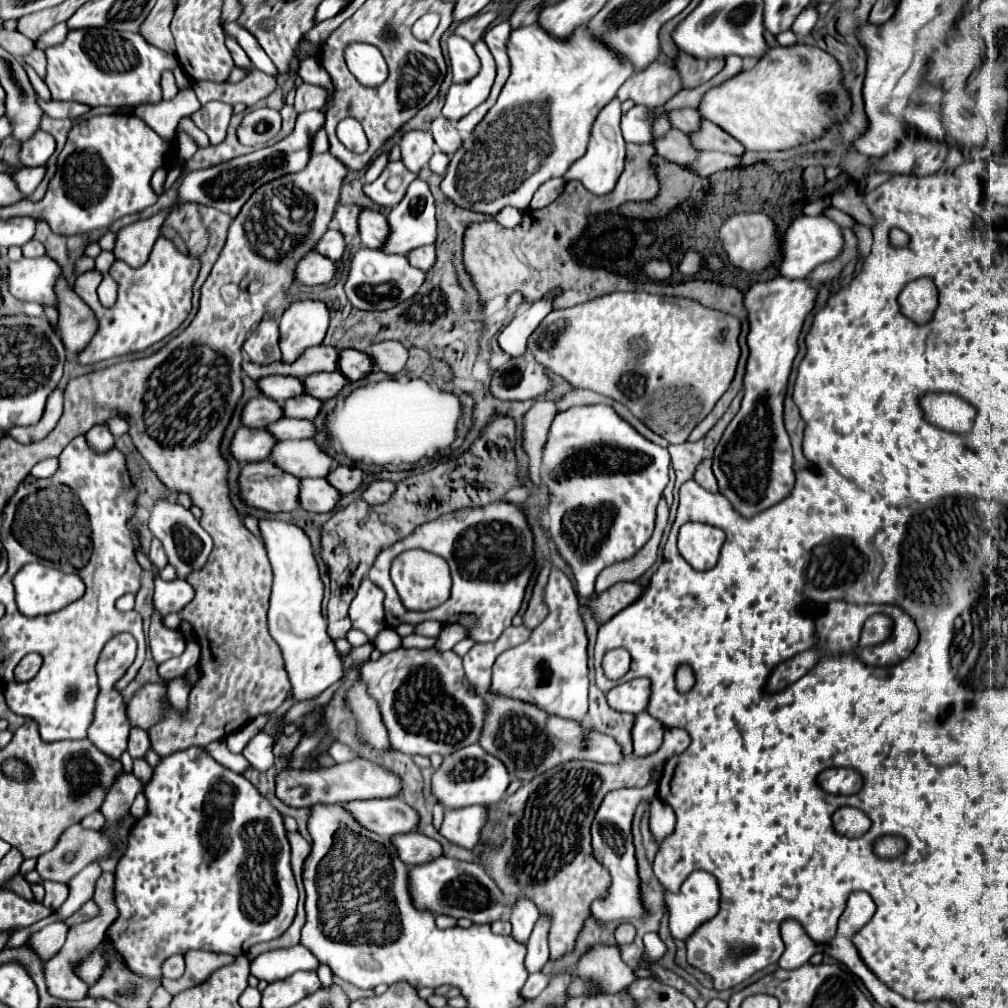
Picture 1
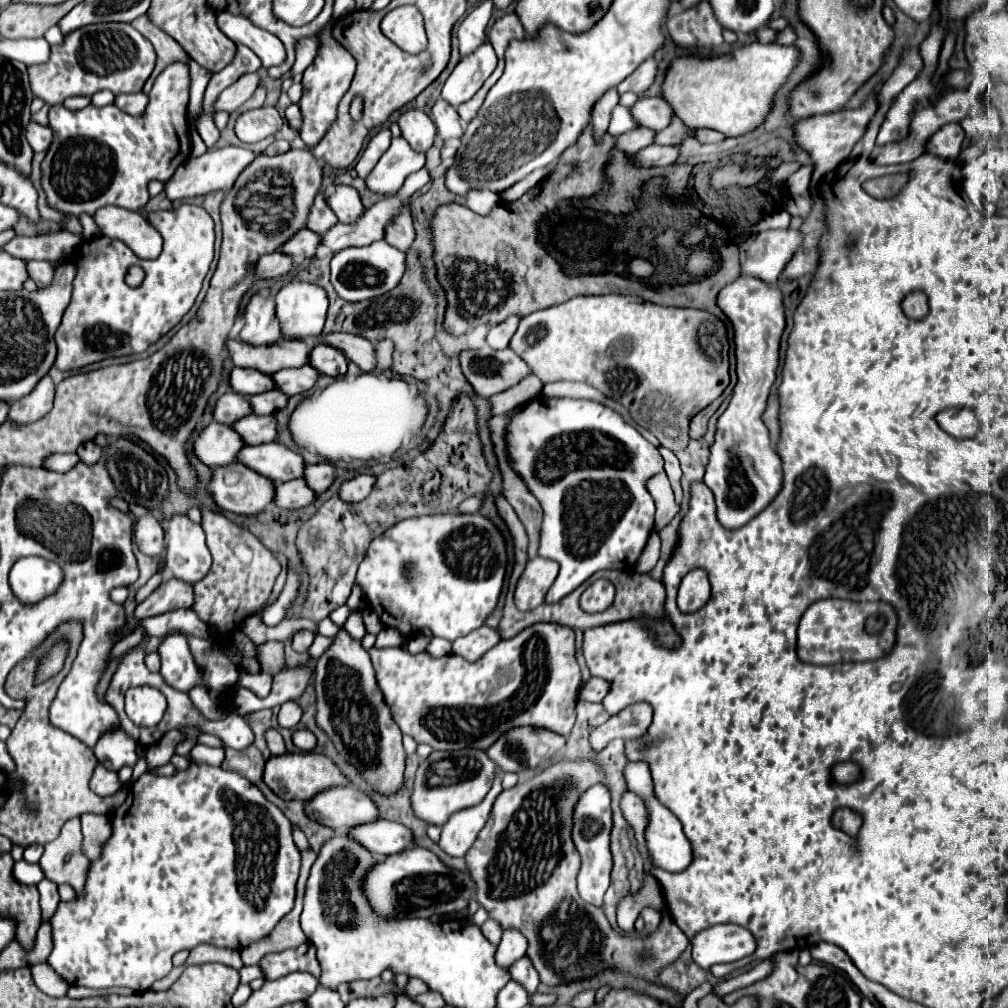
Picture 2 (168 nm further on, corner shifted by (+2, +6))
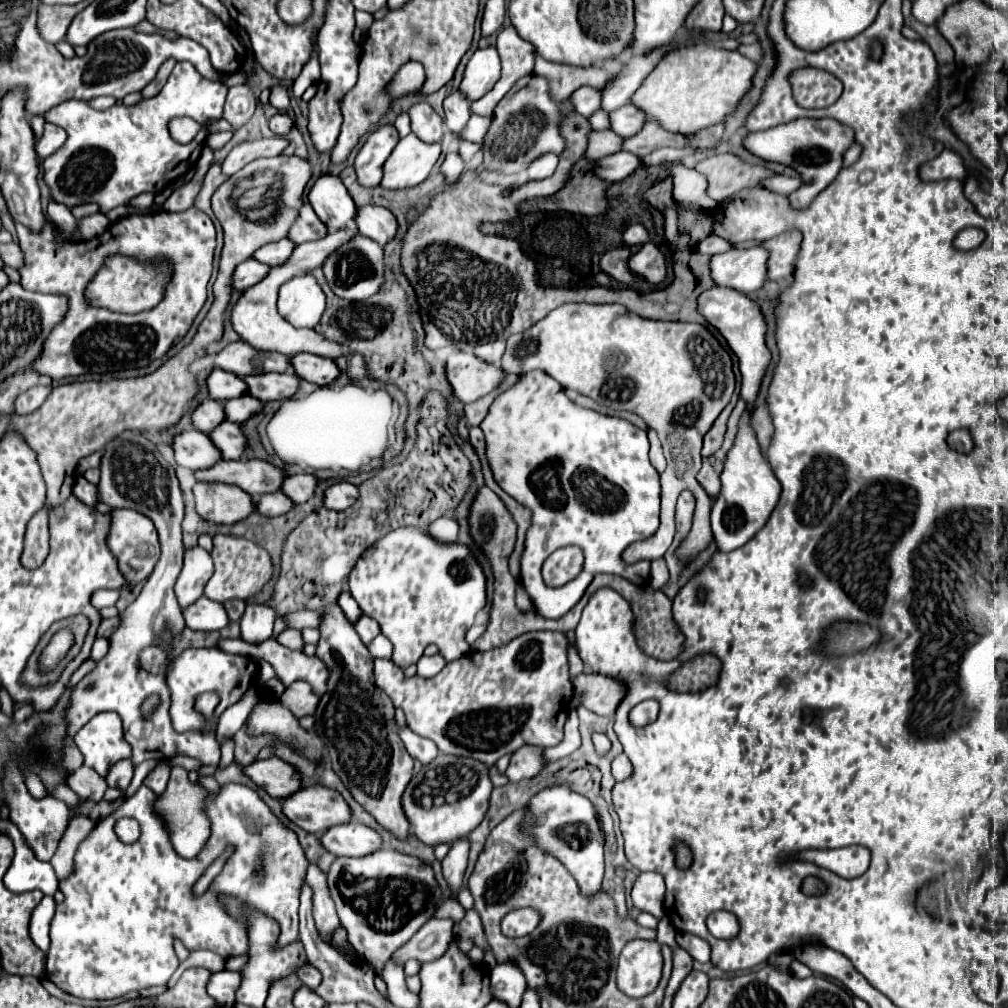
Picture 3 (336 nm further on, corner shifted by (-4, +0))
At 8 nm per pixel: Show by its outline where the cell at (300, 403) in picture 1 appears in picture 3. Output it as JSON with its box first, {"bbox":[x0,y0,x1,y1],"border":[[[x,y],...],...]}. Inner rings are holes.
{"bbox":[224,395,262,423],"border":[[[242,395],[238,399],[230,399],[224,403],[226,409],[226,421],[232,423],[244,423],[246,419],[250,419],[256,411],[262,409],[262,401],[250,397],[250,395]]]}

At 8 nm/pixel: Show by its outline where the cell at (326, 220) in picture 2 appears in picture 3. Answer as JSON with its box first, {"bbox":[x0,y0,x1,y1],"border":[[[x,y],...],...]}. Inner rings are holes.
{"bbox":[286,203,328,243],"border":[[[304,203],[304,207],[300,209],[298,219],[294,221],[294,227],[290,227],[290,235],[286,235],[292,243],[304,243],[304,241],[316,241],[322,239],[328,233],[326,225],[316,217],[316,213],[312,211],[312,207],[308,203]]]}

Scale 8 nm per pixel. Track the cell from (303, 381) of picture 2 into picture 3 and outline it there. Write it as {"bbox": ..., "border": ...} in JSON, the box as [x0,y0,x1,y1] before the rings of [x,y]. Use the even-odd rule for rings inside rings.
{"bbox":[244,371,300,401],"border":[[[294,371],[284,373],[266,373],[266,375],[248,375],[244,377],[244,383],[248,387],[248,395],[260,401],[276,401],[276,399],[290,399],[300,379]]]}

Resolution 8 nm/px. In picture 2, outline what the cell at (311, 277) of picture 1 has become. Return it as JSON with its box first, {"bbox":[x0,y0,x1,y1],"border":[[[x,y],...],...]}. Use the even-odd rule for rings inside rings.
{"bbox":[256,253,294,279],"border":[[[270,253],[260,257],[256,273],[260,279],[274,279],[274,277],[284,277],[286,273],[290,273],[294,269],[294,261],[292,257],[288,257],[286,253]]]}

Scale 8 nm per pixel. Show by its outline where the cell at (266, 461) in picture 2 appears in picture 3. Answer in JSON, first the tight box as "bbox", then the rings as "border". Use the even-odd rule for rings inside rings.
{"bbox":[196,459,284,497],"border":[[[262,459],[218,461],[214,467],[196,471],[198,481],[236,485],[252,497],[278,491],[284,481],[284,471]]]}

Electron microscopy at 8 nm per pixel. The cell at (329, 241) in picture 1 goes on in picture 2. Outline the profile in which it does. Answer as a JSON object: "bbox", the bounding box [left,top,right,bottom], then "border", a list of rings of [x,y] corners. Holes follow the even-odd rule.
{"bbox":[282,229,322,259],"border":[[[302,229],[302,231],[298,231],[298,233],[282,247],[282,251],[288,253],[288,255],[292,255],[292,257],[298,257],[298,259],[300,259],[300,257],[310,259],[310,257],[316,255],[316,249],[320,247],[320,237],[322,237],[322,235],[312,233],[310,229]]]}

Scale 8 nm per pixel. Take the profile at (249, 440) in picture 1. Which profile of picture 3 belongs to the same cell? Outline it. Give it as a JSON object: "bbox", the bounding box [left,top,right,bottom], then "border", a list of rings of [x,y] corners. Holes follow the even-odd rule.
{"bbox":[172,429,220,471],"border":[[[196,429],[178,433],[174,437],[172,449],[174,449],[176,465],[192,469],[192,471],[212,467],[214,463],[220,461],[220,453],[214,447],[214,443],[210,441],[210,437]]]}

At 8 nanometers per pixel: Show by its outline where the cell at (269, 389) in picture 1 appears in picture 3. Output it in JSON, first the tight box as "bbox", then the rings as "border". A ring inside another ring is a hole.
{"bbox":[206,369,246,403],"border":[[[212,369],[212,373],[206,377],[206,387],[208,387],[210,399],[220,403],[246,393],[246,383],[240,377],[230,375],[228,371],[222,371],[222,369]]]}

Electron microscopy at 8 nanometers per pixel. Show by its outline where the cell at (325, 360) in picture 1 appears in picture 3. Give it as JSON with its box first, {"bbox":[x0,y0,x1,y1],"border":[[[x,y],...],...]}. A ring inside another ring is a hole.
{"bbox":[214,341,290,377],"border":[[[236,341],[236,343],[228,343],[220,353],[216,353],[214,367],[220,367],[238,377],[258,375],[266,371],[284,373],[290,369],[290,357],[280,353],[258,351],[244,341]]]}

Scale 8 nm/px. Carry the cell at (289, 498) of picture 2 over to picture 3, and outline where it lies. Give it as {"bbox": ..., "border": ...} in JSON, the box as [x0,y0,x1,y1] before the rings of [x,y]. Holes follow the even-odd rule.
{"bbox":[256,491,294,517],"border":[[[280,491],[270,493],[270,495],[262,495],[256,501],[256,513],[260,515],[268,515],[268,517],[276,517],[282,515],[286,511],[290,511],[294,505],[290,499],[286,499],[286,495],[282,495]]]}

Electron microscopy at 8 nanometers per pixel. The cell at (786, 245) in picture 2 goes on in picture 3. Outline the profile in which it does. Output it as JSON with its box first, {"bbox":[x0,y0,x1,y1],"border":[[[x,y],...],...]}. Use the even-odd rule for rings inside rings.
{"bbox":[708,247,768,293],"border":[[[762,247],[718,253],[708,261],[710,279],[716,287],[730,287],[740,293],[752,293],[766,281],[766,261],[768,251]]]}

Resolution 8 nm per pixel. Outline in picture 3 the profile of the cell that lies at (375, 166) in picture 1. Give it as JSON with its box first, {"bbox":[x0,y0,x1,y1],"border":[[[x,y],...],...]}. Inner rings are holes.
{"bbox":[354,125,398,187],"border":[[[382,125],[374,133],[368,135],[366,143],[360,147],[354,171],[358,175],[358,183],[364,187],[378,187],[382,181],[384,163],[390,157],[392,149],[398,143],[398,131],[394,125]]]}

